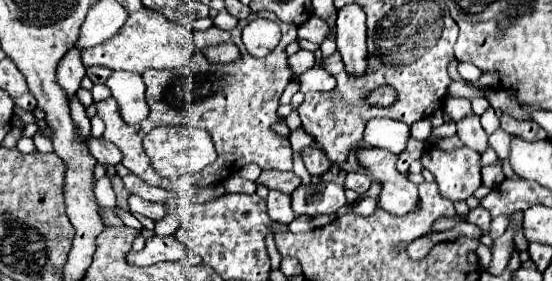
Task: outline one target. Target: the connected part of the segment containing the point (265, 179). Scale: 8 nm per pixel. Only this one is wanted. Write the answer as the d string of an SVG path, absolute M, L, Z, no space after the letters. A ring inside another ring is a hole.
M262 171L256 183L290 195L300 185L300 177L296 177L292 171Z

